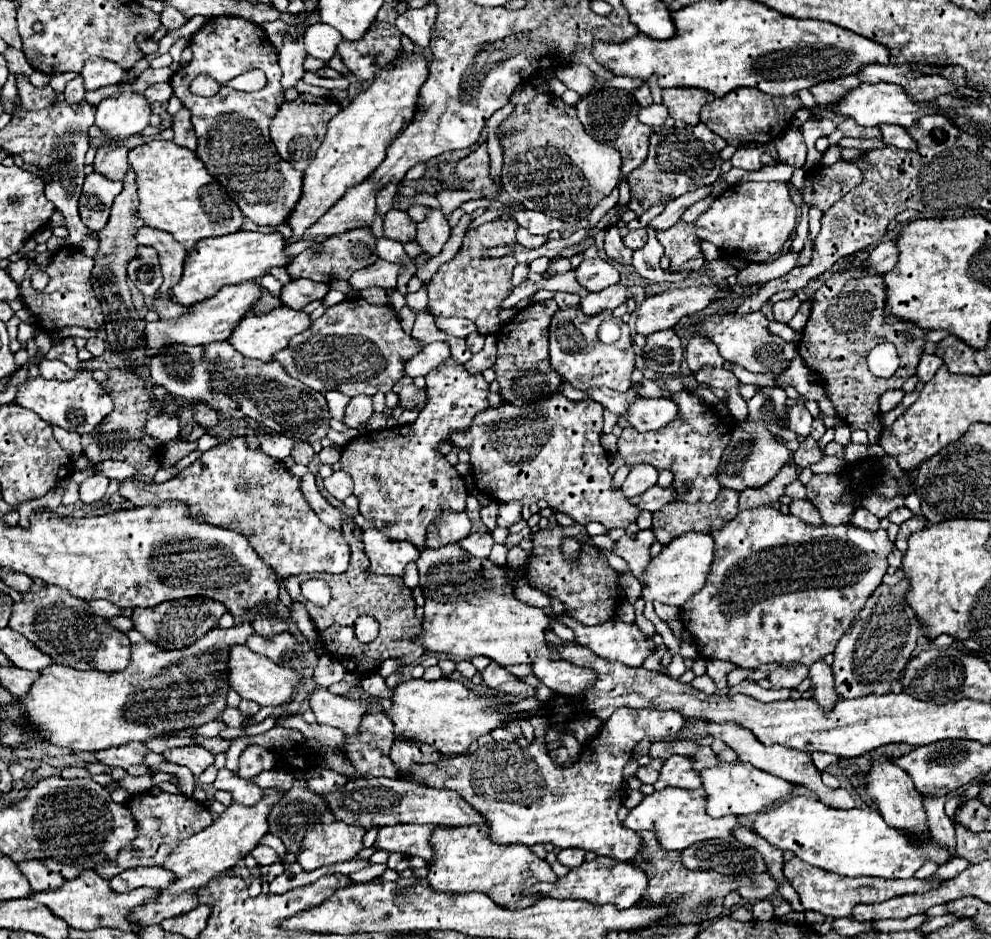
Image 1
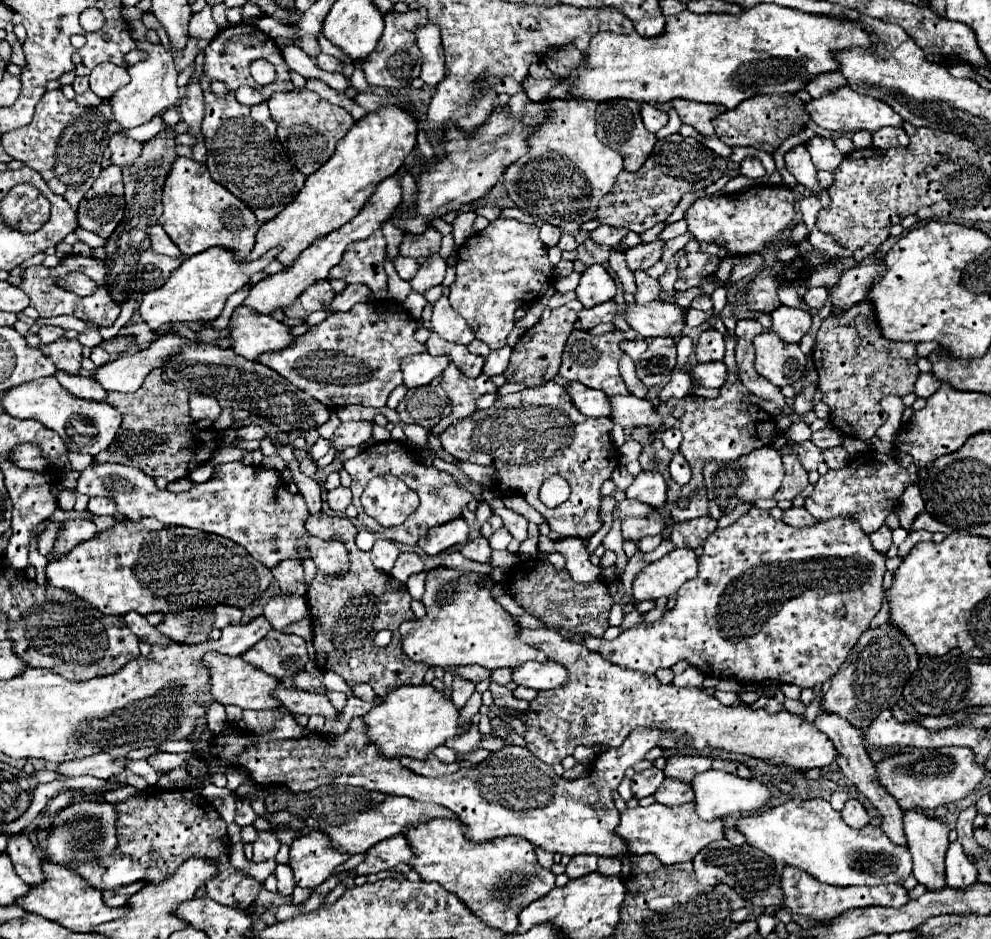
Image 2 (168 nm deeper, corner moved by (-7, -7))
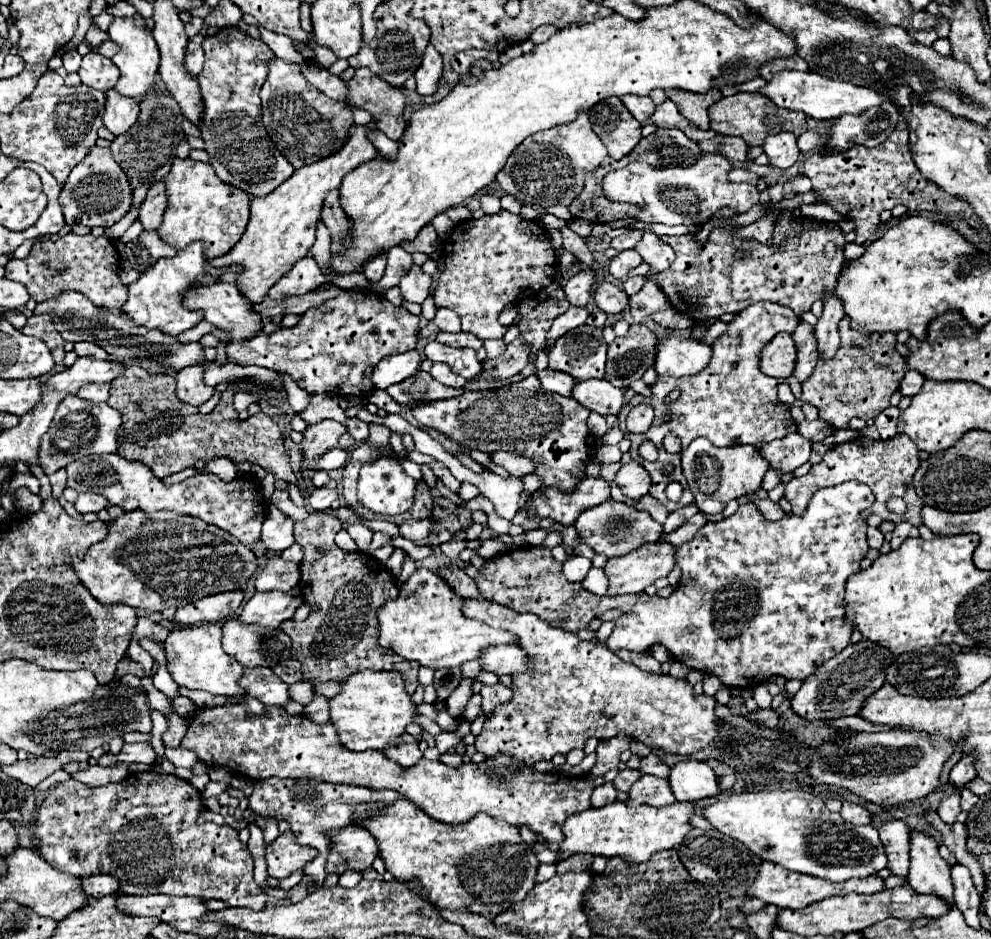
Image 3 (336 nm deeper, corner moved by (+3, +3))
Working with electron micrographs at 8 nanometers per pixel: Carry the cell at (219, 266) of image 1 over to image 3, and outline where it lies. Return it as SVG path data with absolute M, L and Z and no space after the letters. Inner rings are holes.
M192 242L188 248L180 250L174 258L158 260L148 272L144 272L134 284L130 284L130 296L122 306L124 314L132 318L136 326L156 328L170 336L178 336L194 328L204 318L204 314L186 310L182 306L182 296L190 284L212 284L218 280L204 272L204 260L206 258L202 252L202 242Z

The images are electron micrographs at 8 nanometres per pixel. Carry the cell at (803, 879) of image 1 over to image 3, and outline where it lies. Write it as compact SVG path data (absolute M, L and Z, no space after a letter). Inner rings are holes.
M762 862L760 864L760 874L756 876L756 882L748 888L748 896L762 900L764 904L774 904L778 908L792 908L792 910L802 910L808 904L814 904L818 900L830 898L830 896L838 896L838 894L850 894L850 892L858 892L858 894L876 894L884 890L884 882L880 876L868 876L862 880L846 880L846 882L830 882L830 880L822 880L822 878L814 878L814 876L806 876L800 872L790 872L774 862Z

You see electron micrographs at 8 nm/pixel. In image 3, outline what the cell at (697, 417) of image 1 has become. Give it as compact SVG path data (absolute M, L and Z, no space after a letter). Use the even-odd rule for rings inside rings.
M756 302L756 304L748 306L748 308L744 308L740 314L736 314L736 318L728 324L726 332L712 344L712 360L700 374L684 376L684 378L658 376L656 382L652 384L652 396L650 398L644 398L644 396L636 394L620 410L620 414L618 414L620 428L622 428L624 436L632 442L630 456L650 472L650 476L652 476L650 496L658 498L670 512L674 512L678 508L684 508L688 504L694 504L694 498L692 498L692 492L688 490L686 478L684 478L682 468L680 468L680 454L668 454L664 450L664 446L662 446L662 438L664 438L666 432L676 432L680 436L680 440L682 440L682 448L686 448L692 440L696 440L700 436L704 436L708 440L714 440L716 446L750 444L750 446L762 448L766 442L772 442L776 438L784 438L784 436L798 430L796 420L790 416L790 406L786 406L786 404L782 404L778 400L778 380L760 372L760 352L762 352L762 348L778 332L790 332L792 334L796 330L798 322L800 322L798 316L790 308L784 308L784 306L778 306L778 304L772 304L772 302ZM676 386L682 388L680 398L676 402L672 402L672 404L664 404L666 396ZM642 402L648 402L654 408L656 418L654 418L648 432L632 434L632 432L626 430L624 420L626 420L628 412L630 412L630 408L636 406L636 404L642 404ZM664 410L672 412L670 422L662 420ZM644 440L650 440L650 442L656 444L656 448L658 448L658 460L656 462L648 462L638 454L638 446ZM668 462L674 464L674 472L670 476L664 476L662 468ZM670 482L680 482L682 488L684 488L682 498L678 502L666 500L664 490L666 490L666 486Z

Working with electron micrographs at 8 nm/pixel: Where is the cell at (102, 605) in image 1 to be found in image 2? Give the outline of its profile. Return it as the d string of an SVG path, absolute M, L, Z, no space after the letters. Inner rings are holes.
M124 614L122 622L138 636L148 640L150 644L170 644L170 640L166 636L160 636L160 632L154 630L154 626L150 626L146 622L146 618L142 618L140 614Z

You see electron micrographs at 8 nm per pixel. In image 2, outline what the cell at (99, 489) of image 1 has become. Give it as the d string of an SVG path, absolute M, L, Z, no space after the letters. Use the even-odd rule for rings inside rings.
M90 498L88 510L96 516L106 516L106 514L116 514L116 504L112 498Z

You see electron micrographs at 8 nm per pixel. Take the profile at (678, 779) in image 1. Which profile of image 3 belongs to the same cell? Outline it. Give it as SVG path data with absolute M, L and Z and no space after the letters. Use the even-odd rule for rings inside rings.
M642 776L638 782L632 784L632 788L628 790L628 806L640 806L640 804L648 804L648 806L668 806L672 802L676 802L676 798L672 796L670 784L666 778L658 778L658 776Z

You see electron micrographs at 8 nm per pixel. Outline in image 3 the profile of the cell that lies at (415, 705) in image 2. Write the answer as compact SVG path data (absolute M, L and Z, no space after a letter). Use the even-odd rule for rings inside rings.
M362 670L348 676L340 686L342 690L328 700L330 722L336 726L342 746L352 752L384 750L386 744L400 738L406 724L418 716L408 692L404 690L400 672Z

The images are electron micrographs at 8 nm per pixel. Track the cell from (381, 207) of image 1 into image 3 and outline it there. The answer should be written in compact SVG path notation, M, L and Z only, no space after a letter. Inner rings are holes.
M378 254L378 256L374 258L374 262L366 264L364 276L366 276L370 282L378 282L378 280L384 276L384 268L386 268L386 256Z

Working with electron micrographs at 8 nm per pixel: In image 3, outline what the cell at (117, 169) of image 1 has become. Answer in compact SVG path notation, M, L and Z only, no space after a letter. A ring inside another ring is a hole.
M116 90L106 92L106 110L104 110L104 126L118 134L124 134L138 120L138 102L132 98L124 98L116 94Z

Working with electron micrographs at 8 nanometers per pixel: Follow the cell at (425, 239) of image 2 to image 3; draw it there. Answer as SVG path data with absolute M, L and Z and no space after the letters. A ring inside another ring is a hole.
M426 224L426 226L420 230L420 234L416 236L416 240L404 242L402 248L404 248L406 252L410 252L410 254L414 254L414 252L432 254L432 252L436 252L436 242L438 242L438 234L436 234L434 226L432 226L432 224Z

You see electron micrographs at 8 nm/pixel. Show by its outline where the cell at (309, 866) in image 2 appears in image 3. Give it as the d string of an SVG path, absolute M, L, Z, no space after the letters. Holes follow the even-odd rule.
M284 832L266 848L268 874L278 880L288 878L292 872L302 870L310 860L314 860L316 854L316 848L300 846L296 844L292 832Z

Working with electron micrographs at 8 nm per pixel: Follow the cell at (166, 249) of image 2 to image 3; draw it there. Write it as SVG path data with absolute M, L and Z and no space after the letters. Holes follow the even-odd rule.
M164 180L156 182L148 190L148 196L146 196L142 210L140 210L140 220L142 220L146 230L158 230L158 226L162 222L162 214L166 210L166 202L168 202L166 198L168 198L168 194L166 194Z

